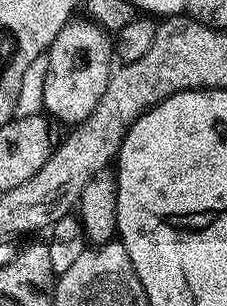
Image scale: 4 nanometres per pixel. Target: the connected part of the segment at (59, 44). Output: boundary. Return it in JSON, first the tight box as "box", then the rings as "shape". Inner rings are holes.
{"box":[43,19,114,126],"shape":[[[73,19],[54,38],[46,53],[49,69],[45,76],[43,111],[53,121],[77,126],[87,119],[106,94],[108,78],[114,71],[114,44],[109,33],[87,19]]]}

